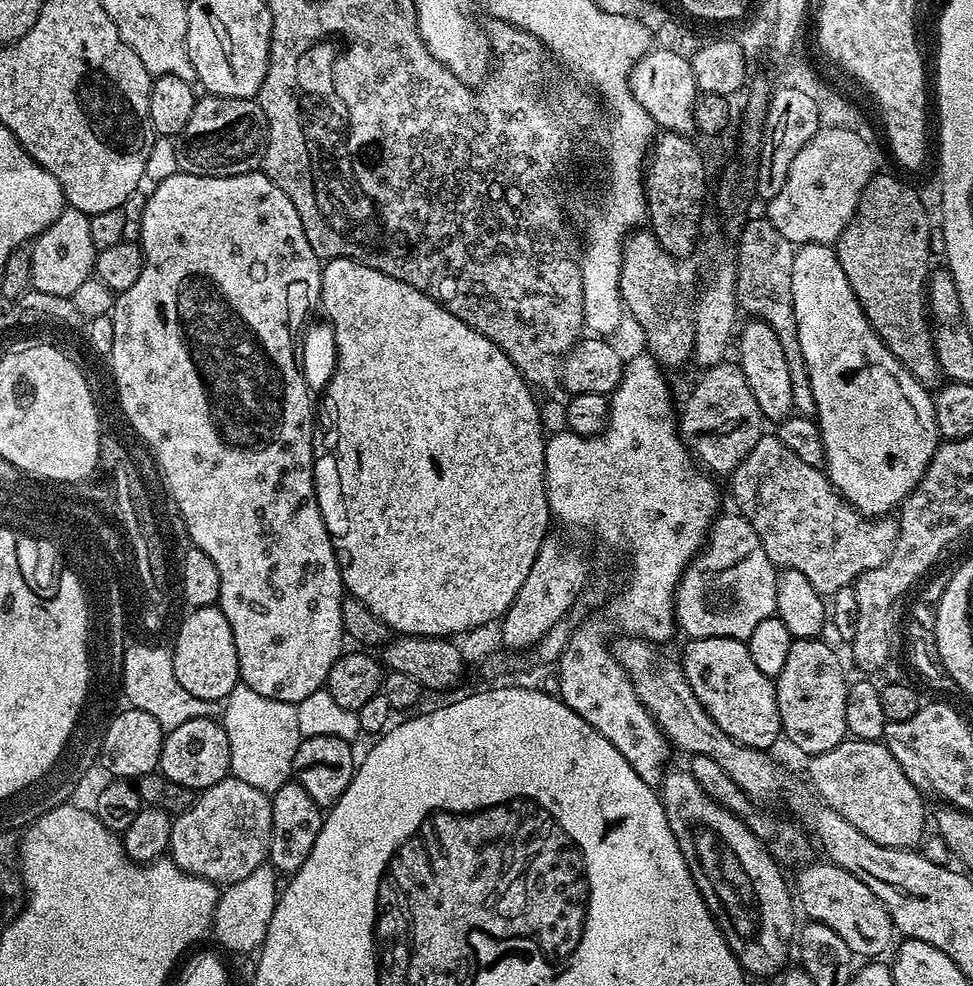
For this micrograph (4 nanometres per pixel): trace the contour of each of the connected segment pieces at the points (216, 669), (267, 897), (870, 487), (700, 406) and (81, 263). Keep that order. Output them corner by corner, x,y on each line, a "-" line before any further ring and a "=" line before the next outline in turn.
218,606
194,608
176,632
176,645
171,645
174,674
194,698
224,702
237,684
241,683
238,650
226,614
=
263,863
257,870
223,889
216,904
213,916
213,933
219,942
232,952
257,951
263,944
265,934
268,932
269,923
273,918
273,910
276,909
278,899
278,887
276,888
278,874
272,865
=
801,244
792,253
792,301
794,302
794,318
798,326
798,342
802,346
802,357
808,370
810,386
813,388
814,401
817,402
820,436
824,439
826,455
826,475
836,487
837,492
852,505
856,511
869,518
884,518
895,513
904,499
916,489
920,479
926,474
929,462
934,458
936,449
942,443
940,428
936,425
936,401
933,393
921,384
909,369
900,363
898,358
880,340
880,335
870,326
866,314
862,310
859,298
854,294
846,274
836,257
836,249
832,244
=
721,362
713,364
708,372
696,384
696,389
688,396
684,404
684,412
679,417
678,424
683,435
694,442
694,432
700,432
704,438
718,438
718,436
732,436
738,434
745,440
755,442
761,439
760,424
762,417
758,410
758,402
754,402
754,394
746,382
739,363
=
65,207
60,217
54,221
45,232
31,241
30,251
32,253
32,288
46,294
58,294
59,296
70,296
82,282
86,282
93,275
96,267
97,248
90,238
90,218
85,212
76,208

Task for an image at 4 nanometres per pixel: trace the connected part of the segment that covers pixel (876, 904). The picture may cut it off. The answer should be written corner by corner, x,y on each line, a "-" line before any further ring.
831,862
812,864
809,868
799,869
800,877
794,880
794,892
798,897
798,904
804,907
807,919
830,926
834,934
839,934
842,942
850,946
850,950
857,957
880,958
888,948
888,943
894,937
892,915
882,901
877,898
870,886
866,886
854,874
844,868
838,868

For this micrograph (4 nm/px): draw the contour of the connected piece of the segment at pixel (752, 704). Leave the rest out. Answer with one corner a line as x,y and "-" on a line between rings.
730,638
689,639
687,643
684,656
682,655
682,667
698,702
702,702
710,718
714,718
714,722
718,722
718,726
722,726
722,730
726,730
726,734
730,734
730,738
734,738
739,744
761,750
771,749
771,744
782,736
776,686
769,676
762,674
762,670
754,666
754,658
750,658
747,643

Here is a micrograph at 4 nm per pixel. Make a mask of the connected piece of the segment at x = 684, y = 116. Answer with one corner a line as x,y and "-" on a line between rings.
653,47
632,67
628,85
636,100
650,114
653,125
664,132
677,132
688,136
697,131
694,110
698,89
691,59
678,54
675,48

